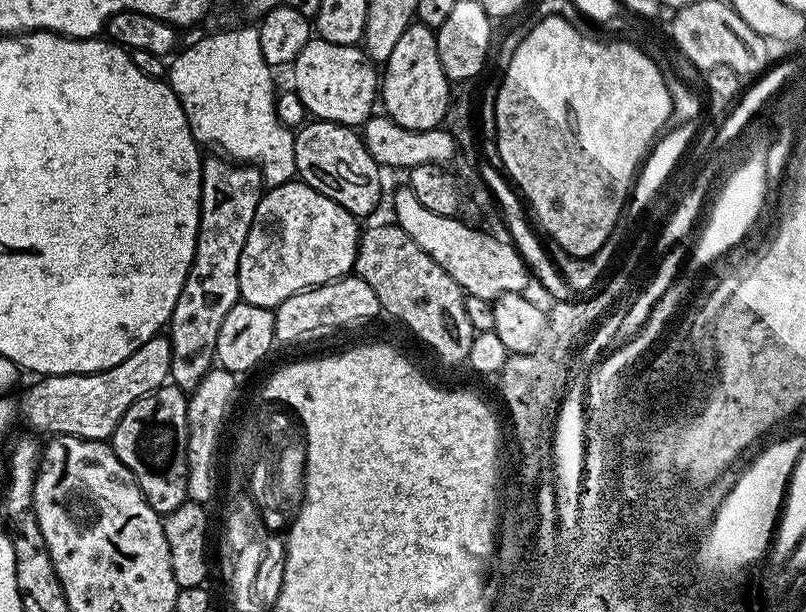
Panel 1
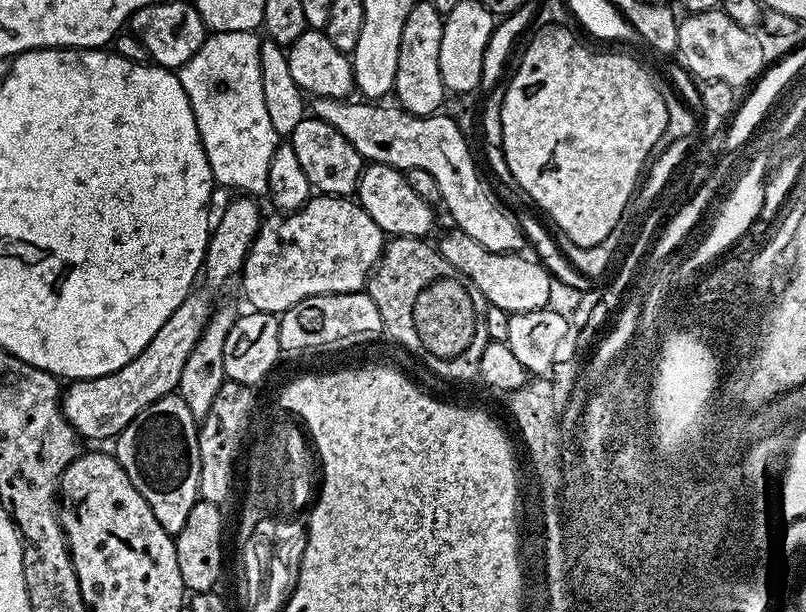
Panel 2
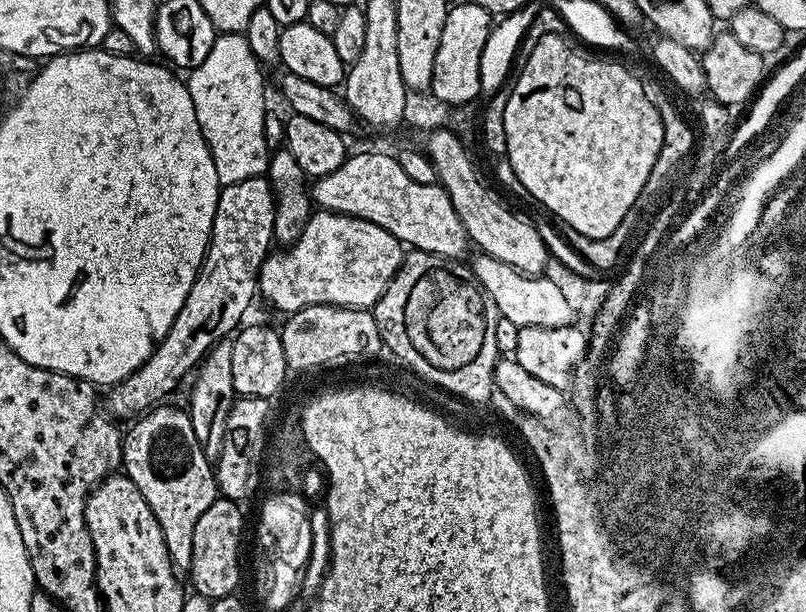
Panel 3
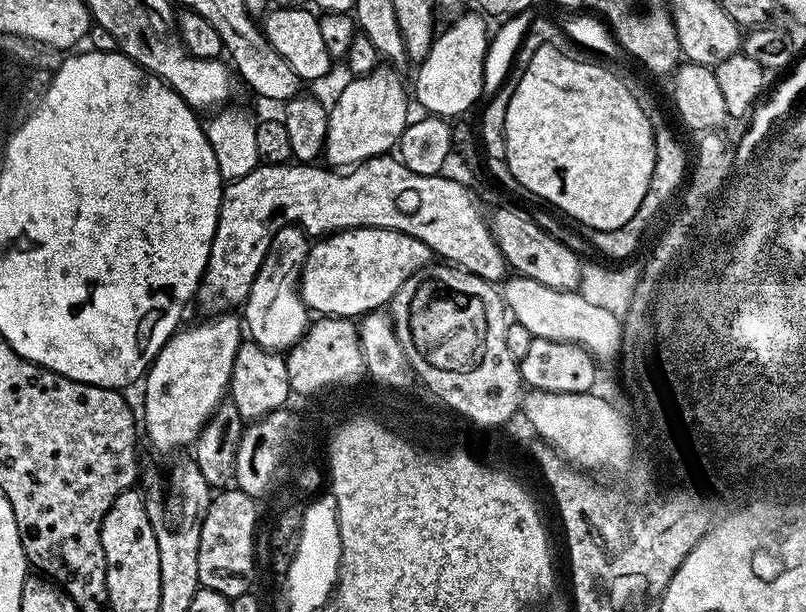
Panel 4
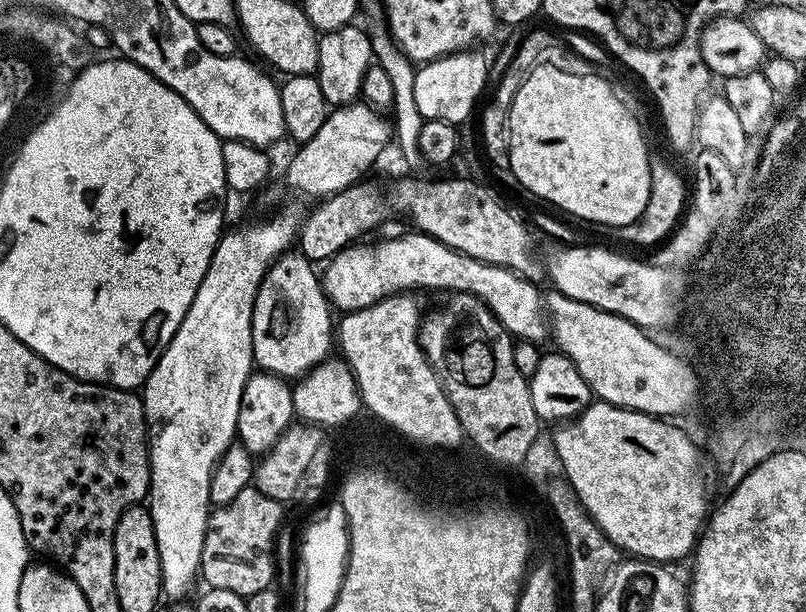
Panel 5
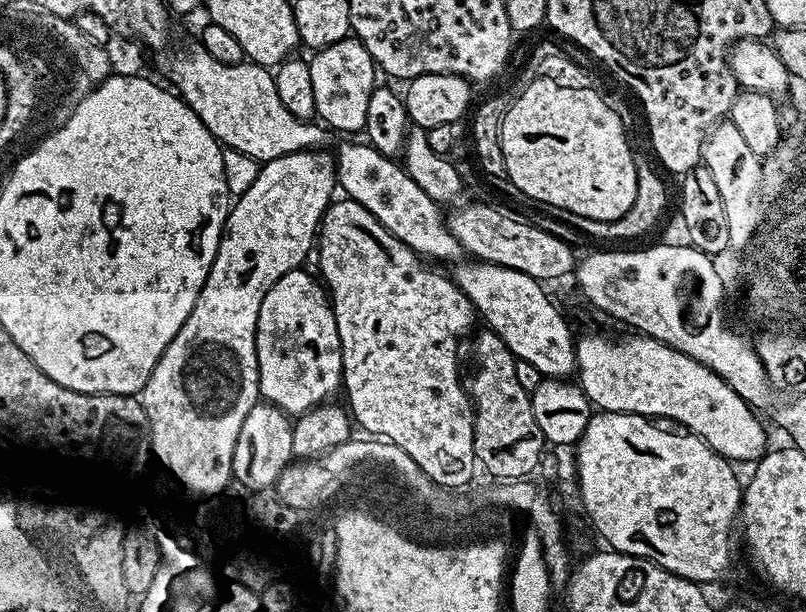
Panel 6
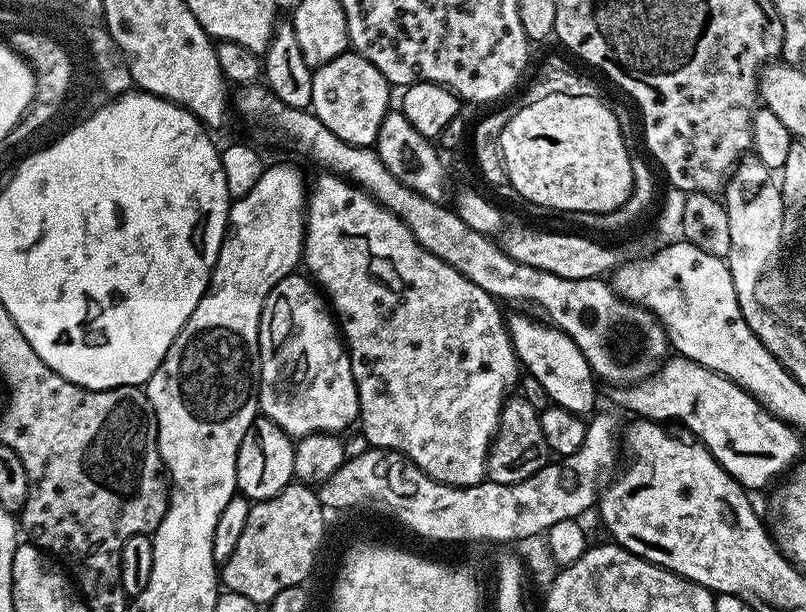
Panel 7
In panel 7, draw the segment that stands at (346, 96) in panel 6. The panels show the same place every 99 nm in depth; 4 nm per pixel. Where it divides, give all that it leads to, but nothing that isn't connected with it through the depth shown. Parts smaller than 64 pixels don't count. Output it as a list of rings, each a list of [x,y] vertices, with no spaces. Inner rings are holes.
[[[351,50],[343,52],[338,58],[326,62],[312,73],[312,107],[310,111],[334,130],[338,138],[363,148],[375,145],[378,138],[378,126],[382,118],[390,111],[388,104],[388,80],[365,56]]]

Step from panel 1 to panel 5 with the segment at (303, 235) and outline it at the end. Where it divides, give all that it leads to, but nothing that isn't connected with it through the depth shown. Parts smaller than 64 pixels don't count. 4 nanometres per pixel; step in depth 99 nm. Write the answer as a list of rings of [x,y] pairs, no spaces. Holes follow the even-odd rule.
[[[415,230],[409,231],[409,236],[396,236],[393,240],[380,240],[377,244],[364,244],[365,242],[353,242],[344,248],[341,252],[336,253],[331,260],[327,261],[326,267],[328,268],[325,272],[322,272],[322,283],[324,286],[324,295],[328,297],[329,305],[333,309],[339,310],[341,313],[346,312],[357,312],[363,308],[368,308],[372,304],[376,304],[379,300],[385,300],[387,296],[395,296],[397,294],[407,293],[409,290],[416,290],[412,288],[445,288],[445,293],[455,294],[458,292],[465,292],[471,296],[476,296],[480,301],[482,301],[487,308],[494,314],[494,318],[498,318],[498,322],[505,330],[508,331],[509,336],[515,338],[517,341],[528,340],[535,342],[543,342],[542,340],[548,340],[550,336],[550,324],[546,319],[546,304],[542,299],[542,292],[540,292],[535,283],[531,280],[527,280],[524,276],[519,276],[516,272],[510,271],[508,268],[503,268],[502,266],[494,266],[493,264],[487,264],[482,262],[478,258],[470,258],[466,254],[462,254],[458,250],[453,248],[447,248],[442,242],[435,240],[433,236],[426,236],[422,232]]]

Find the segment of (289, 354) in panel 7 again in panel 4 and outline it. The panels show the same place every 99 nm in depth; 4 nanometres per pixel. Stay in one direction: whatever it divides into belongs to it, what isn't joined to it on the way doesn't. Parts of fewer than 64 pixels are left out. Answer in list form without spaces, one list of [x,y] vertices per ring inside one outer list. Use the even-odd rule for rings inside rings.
[[[294,224],[282,226],[282,230],[278,230],[278,234],[274,234],[274,238],[266,250],[266,258],[260,263],[258,274],[250,286],[250,294],[242,305],[242,324],[247,335],[248,332],[252,335],[249,336],[251,343],[262,346],[271,352],[284,354],[288,349],[293,348],[308,331],[310,309],[304,305],[304,299],[300,296],[300,275],[308,257],[309,247],[308,233]]]

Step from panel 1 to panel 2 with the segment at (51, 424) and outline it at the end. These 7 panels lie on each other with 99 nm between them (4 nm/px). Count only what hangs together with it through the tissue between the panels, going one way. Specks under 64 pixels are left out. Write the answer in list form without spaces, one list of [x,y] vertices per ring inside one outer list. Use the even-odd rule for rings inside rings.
[[[193,290],[188,297],[170,314],[166,322],[162,322],[162,330],[150,338],[150,342],[122,370],[114,370],[105,376],[89,380],[73,380],[63,389],[62,407],[64,416],[77,434],[85,441],[108,440],[119,436],[146,406],[158,402],[158,398],[171,396],[179,389],[182,378],[182,366],[186,366],[186,358],[190,358],[190,350],[198,342],[202,330],[212,317],[214,303],[208,292]]]

